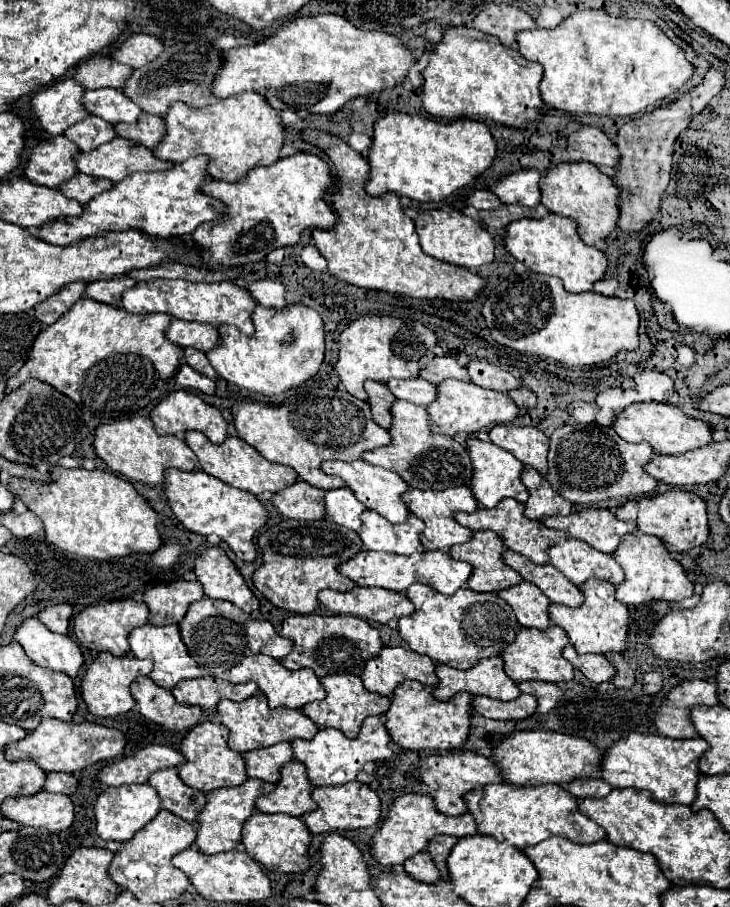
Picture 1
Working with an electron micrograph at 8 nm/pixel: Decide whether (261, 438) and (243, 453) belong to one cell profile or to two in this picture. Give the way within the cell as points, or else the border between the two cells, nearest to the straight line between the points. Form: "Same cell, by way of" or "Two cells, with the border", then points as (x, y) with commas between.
Two cells, with the border (238, 436), (243, 442), (252, 445), (268, 461), (291, 467), (296, 471), (299, 480)

